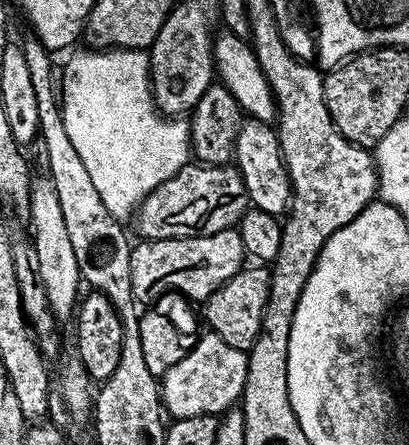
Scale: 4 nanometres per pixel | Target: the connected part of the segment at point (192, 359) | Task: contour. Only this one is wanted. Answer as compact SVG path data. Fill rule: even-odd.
M204 332L196 342L196 347L189 349L162 375L160 382L160 397L162 406L173 419L193 418L210 414L223 415L225 410L233 409L241 401L246 384L246 368L248 356L245 351L230 348L226 340L216 334ZM169 410L169 411L168 411Z

